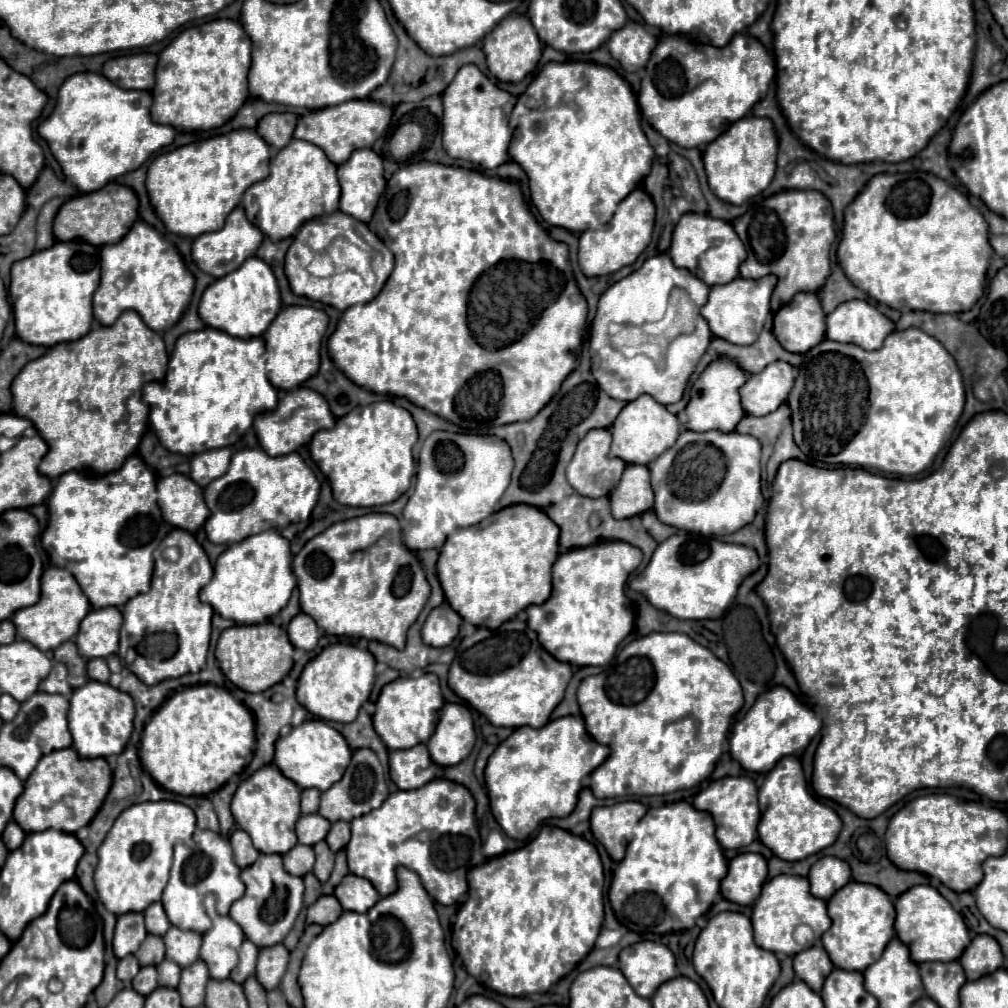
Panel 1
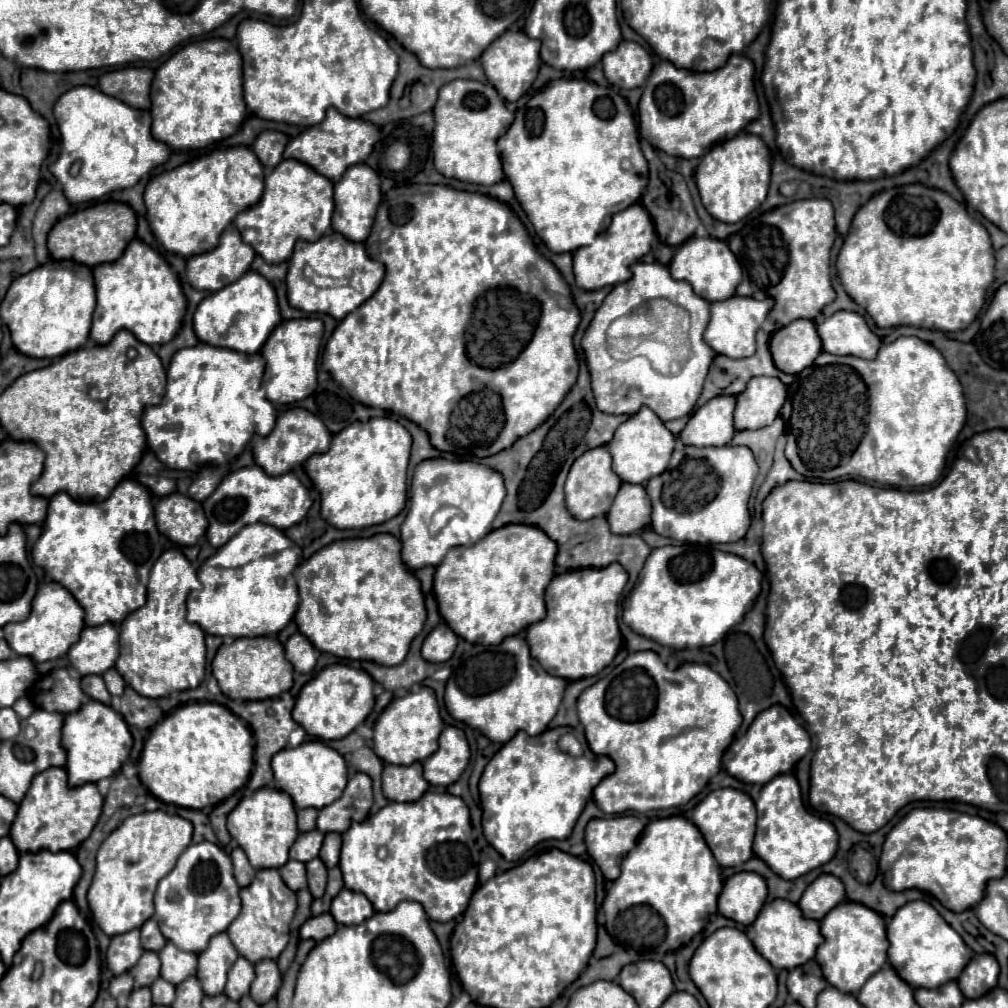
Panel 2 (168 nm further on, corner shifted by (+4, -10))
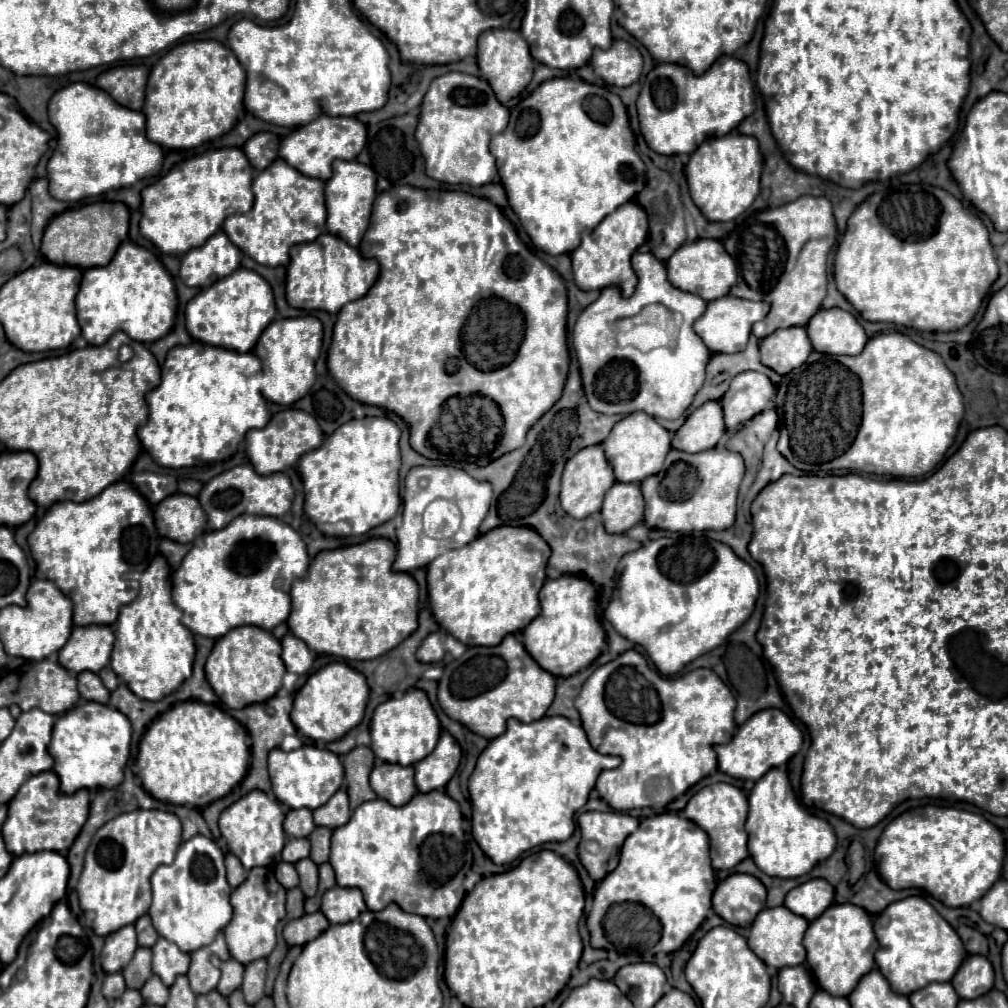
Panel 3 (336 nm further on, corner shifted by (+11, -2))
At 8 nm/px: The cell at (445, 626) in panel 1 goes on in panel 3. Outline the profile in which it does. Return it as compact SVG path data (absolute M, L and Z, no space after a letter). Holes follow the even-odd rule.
M435 631L431 633L423 643L421 647L417 649L417 659L421 663L439 663L445 655L445 637L447 633L445 631Z

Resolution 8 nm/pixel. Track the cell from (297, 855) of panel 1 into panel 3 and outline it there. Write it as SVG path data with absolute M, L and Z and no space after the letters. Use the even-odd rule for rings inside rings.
M281 861L277 865L277 869L275 869L275 877L285 889L293 889L293 887L299 885L299 875L295 871L295 865L291 865L291 863L283 863Z

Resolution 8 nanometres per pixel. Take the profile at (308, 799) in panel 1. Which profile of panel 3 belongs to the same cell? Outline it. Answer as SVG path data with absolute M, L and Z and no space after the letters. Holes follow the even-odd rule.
M291 809L283 823L287 837L309 837L309 833L315 829L313 815L309 809Z

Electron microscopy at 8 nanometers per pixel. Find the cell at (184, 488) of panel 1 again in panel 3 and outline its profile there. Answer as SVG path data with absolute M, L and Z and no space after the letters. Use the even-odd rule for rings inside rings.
M175 493L165 497L155 507L157 531L177 543L191 543L195 537L205 533L207 515L201 509L197 497Z

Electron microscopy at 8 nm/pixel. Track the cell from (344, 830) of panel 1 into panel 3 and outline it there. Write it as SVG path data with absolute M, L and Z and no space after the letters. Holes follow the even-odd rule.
M315 827L315 831L309 835L311 841L311 859L321 865L329 859L329 841L331 841L331 829L327 827Z

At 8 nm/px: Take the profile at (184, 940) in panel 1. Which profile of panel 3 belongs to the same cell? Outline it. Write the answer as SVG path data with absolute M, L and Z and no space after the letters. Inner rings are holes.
M161 937L151 947L151 951L153 951L153 973L159 975L167 987L171 987L179 975L187 973L191 961L189 953L183 953L175 943Z

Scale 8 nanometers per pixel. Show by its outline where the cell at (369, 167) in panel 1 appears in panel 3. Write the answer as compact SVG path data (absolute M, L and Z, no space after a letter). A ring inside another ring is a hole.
M335 161L333 177L325 183L325 207L327 207L327 231L347 245L357 247L371 215L371 205L375 199L375 171L357 161Z

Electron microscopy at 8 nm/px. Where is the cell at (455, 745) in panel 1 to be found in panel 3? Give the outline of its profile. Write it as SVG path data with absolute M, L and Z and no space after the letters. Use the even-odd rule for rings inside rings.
M441 733L439 743L431 755L415 765L415 785L419 793L433 789L445 789L449 779L455 775L461 761L461 747L449 733Z

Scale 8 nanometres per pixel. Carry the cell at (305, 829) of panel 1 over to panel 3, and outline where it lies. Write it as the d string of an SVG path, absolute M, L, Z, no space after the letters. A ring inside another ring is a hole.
M291 837L291 839L287 839L287 843L283 847L283 861L285 863L297 863L297 861L309 857L309 849L311 849L309 839Z

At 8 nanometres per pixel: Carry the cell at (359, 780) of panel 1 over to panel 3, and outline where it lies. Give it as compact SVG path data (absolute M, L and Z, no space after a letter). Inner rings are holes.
M339 789L323 807L313 811L315 823L321 827L329 827L329 829L337 829L341 825L345 825L351 817L351 809L349 809L349 799L347 799L347 791Z

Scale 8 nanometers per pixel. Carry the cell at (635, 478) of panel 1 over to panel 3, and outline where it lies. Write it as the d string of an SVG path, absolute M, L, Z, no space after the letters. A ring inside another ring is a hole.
M615 483L601 509L601 521L607 533L625 533L631 527L643 523L643 495L635 483Z

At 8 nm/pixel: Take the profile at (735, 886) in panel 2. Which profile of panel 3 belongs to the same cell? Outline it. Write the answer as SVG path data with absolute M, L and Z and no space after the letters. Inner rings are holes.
M735 873L715 889L713 909L727 923L749 927L757 913L765 909L765 897L767 891L757 877Z

